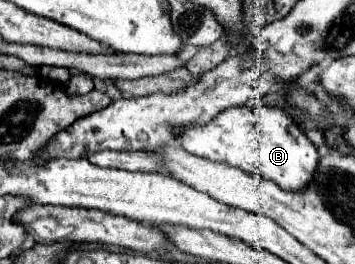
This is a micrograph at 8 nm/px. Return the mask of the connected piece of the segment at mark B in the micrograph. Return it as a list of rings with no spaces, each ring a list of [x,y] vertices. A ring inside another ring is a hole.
[[[263,103],[255,107],[229,107],[215,115],[211,123],[193,125],[181,131],[177,139],[181,147],[193,155],[227,163],[245,173],[263,175],[285,191],[299,191],[301,187],[307,187],[319,161],[315,145],[299,129],[295,119],[283,109],[267,107]]]

